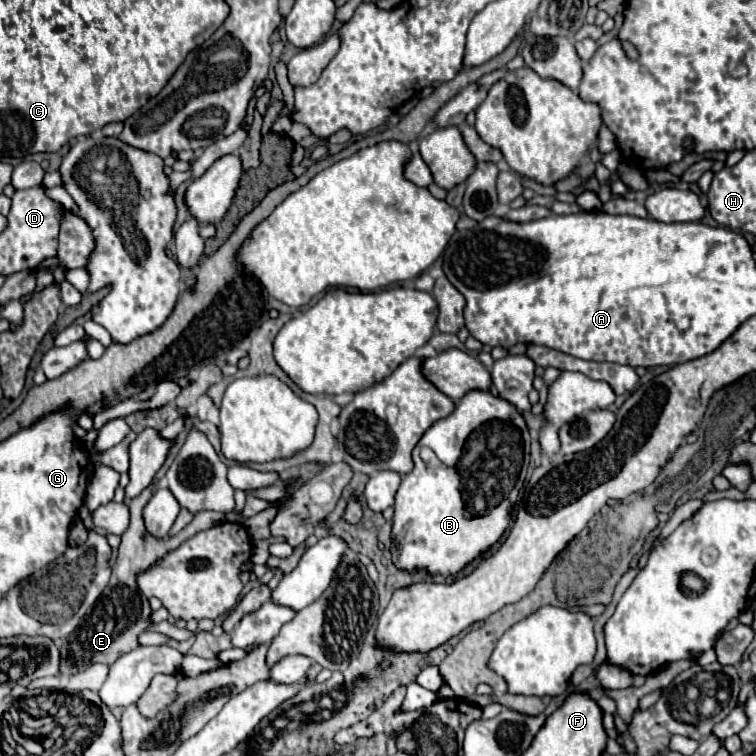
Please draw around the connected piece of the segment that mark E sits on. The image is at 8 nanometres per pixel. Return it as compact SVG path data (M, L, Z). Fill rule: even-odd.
M150 483L136 499L130 501L130 527L124 531L122 535L122 543L118 547L118 559L112 567L112 577L108 587L104 589L104 593L100 595L100 599L94 605L94 611L84 617L84 621L76 627L76 631L72 631L70 637L64 639L60 653L64 663L60 663L60 671L62 675L70 675L80 671L82 665L90 665L90 663L104 663L104 665L112 665L118 657L122 657L124 653L136 649L138 643L138 635L148 629L150 625L150 603L144 595L140 595L140 589L136 587L136 575L144 569L148 569L156 559L160 559L160 555L166 555L168 551L176 549L180 543L184 543L184 539L190 539L192 535L206 531L208 527L214 527L216 523L224 523L226 517L224 513L216 513L216 511L200 511L192 523L188 523L180 533L172 535L172 537L162 537L156 539L152 537L146 527L144 527L144 519L142 519L142 509L146 507L146 503L150 501L150 497L154 495L156 485Z

